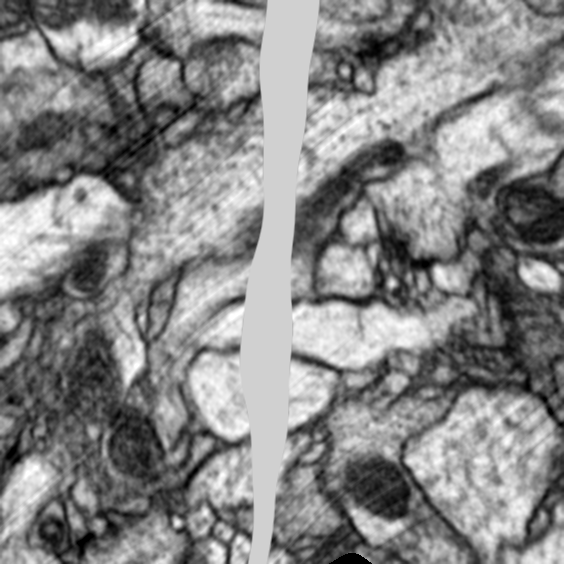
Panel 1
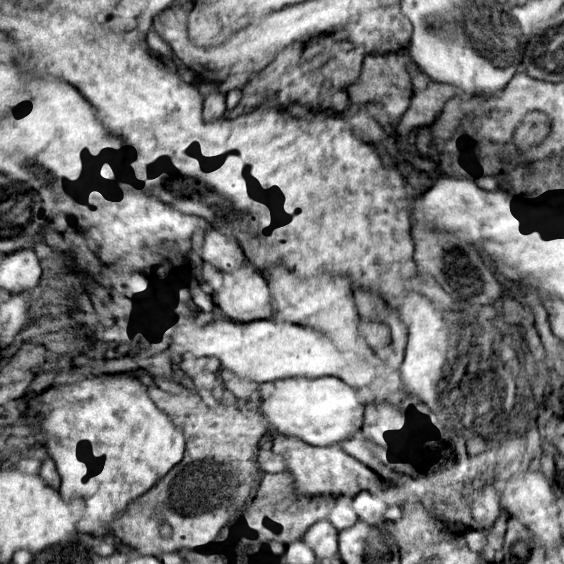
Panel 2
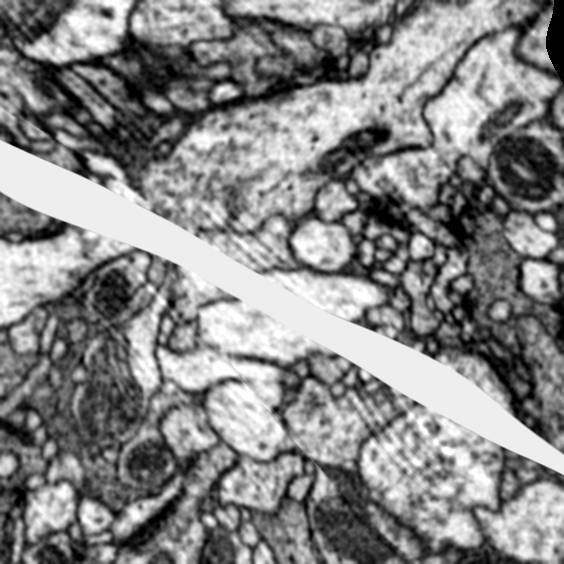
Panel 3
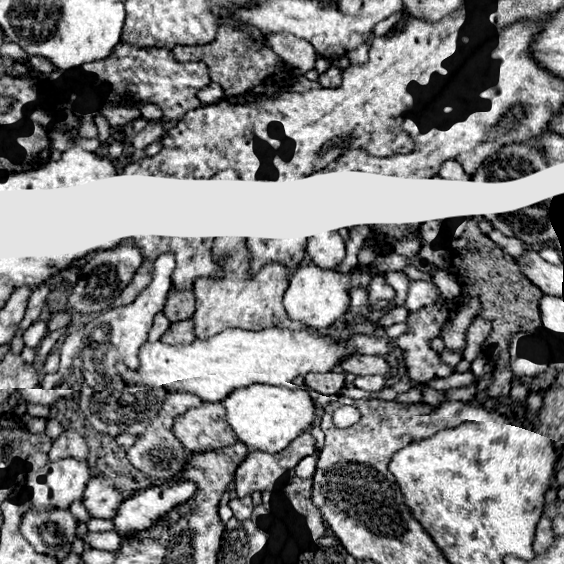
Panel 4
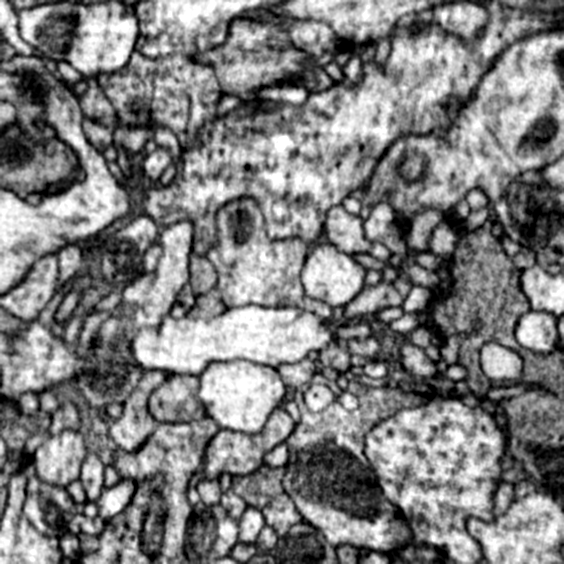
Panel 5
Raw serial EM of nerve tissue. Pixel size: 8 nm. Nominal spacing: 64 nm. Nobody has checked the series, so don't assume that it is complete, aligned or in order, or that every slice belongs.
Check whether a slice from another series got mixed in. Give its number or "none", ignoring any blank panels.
none

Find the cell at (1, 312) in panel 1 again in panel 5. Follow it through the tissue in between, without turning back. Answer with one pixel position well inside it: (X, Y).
(39, 286)

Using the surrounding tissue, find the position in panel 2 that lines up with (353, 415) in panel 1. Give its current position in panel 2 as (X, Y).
(237, 424)

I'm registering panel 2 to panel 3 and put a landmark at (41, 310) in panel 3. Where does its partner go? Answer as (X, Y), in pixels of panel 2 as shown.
(543, 286)

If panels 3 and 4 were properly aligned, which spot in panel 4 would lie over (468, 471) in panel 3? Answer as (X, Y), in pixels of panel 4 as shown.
(505, 516)

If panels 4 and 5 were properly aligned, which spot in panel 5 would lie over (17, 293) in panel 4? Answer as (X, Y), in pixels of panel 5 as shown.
(40, 269)

